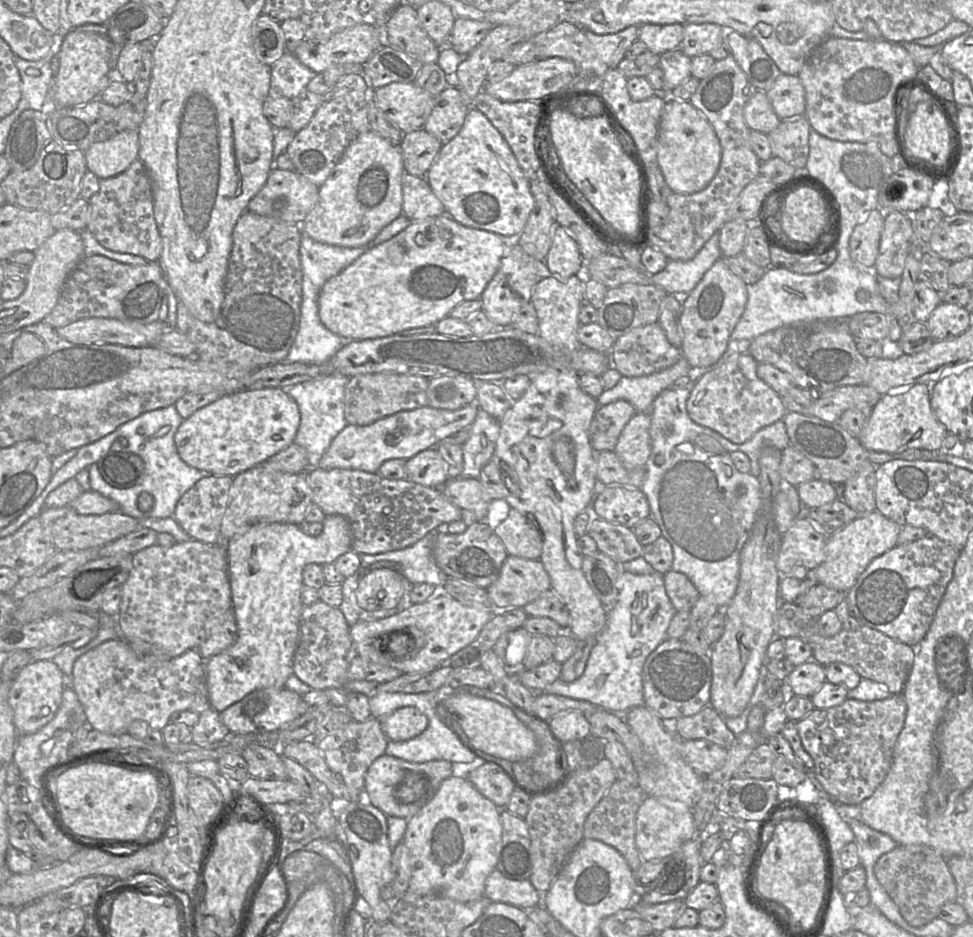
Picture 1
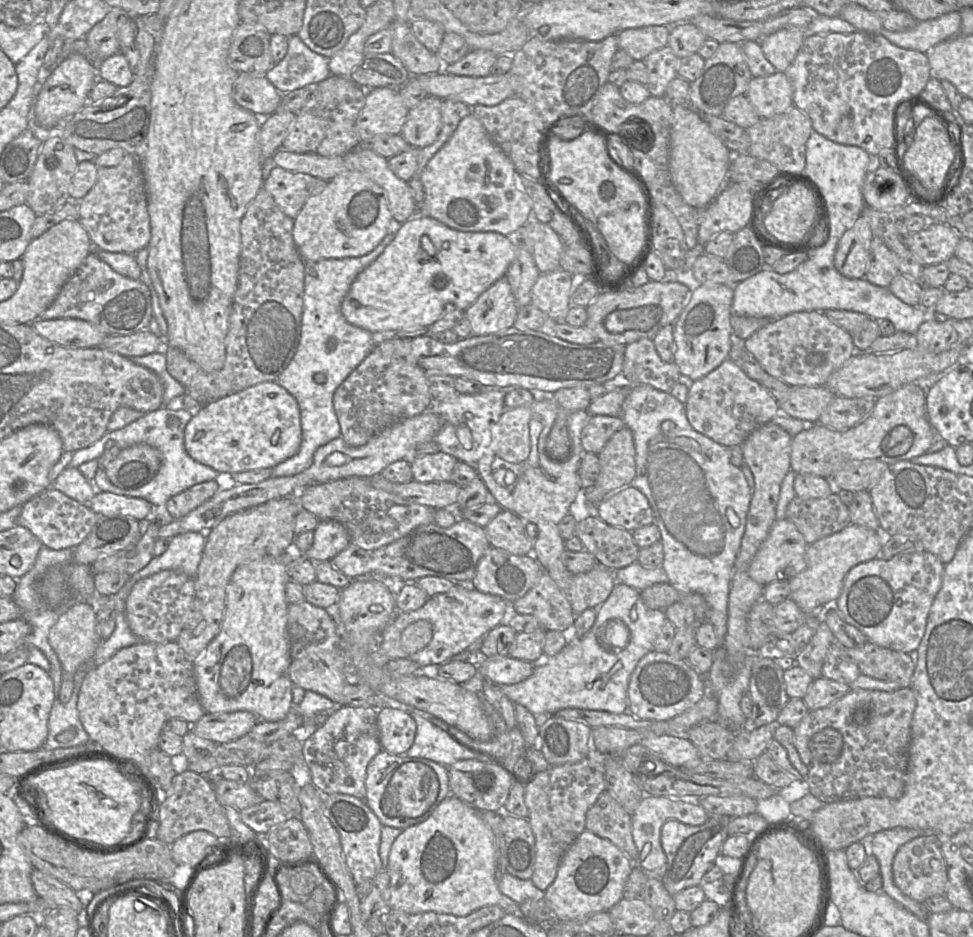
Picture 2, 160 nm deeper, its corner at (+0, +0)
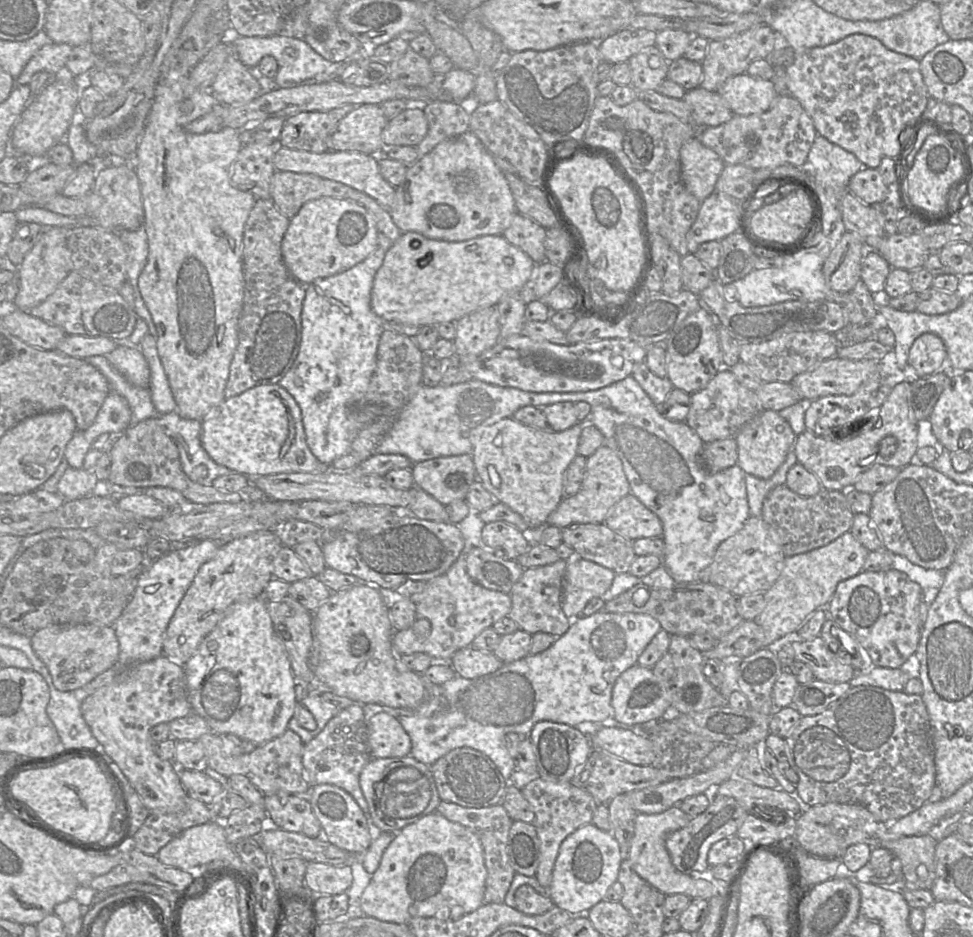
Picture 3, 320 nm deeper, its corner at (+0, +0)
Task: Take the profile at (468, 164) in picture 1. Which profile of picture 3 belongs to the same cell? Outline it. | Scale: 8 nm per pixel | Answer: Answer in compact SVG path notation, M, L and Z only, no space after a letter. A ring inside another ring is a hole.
M470 130L441 141L429 153L409 165L404 181L395 187L394 203L387 210L402 232L413 231L429 239L444 241L464 241L477 236L502 234L518 213L509 184L496 166L493 155Z

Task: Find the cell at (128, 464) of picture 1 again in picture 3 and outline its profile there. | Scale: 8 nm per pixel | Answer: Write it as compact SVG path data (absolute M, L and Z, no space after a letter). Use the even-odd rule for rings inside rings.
M158 415L128 426L109 451L111 471L109 481L126 487L168 487L179 491L191 504L237 503L244 500L242 493L231 493L193 482L182 470L176 443L158 423Z

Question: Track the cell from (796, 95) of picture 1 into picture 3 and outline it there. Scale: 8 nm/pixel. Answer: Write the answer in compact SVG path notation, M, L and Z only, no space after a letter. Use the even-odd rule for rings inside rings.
M742 73L728 79L717 91L734 115L748 116L767 111L778 93L771 80Z

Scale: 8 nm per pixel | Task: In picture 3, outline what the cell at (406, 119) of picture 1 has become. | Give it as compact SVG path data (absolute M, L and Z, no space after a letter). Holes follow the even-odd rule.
M366 103L356 106L343 117L335 132L330 137L330 151L358 151L372 155L378 160L379 151L383 147L382 131L388 119L385 117L379 104Z

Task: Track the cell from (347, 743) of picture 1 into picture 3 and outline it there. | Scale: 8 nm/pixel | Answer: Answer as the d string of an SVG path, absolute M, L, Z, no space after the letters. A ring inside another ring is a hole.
M354 703L341 710L311 741L304 745L302 763L310 786L331 784L353 797L369 818L368 803L360 787L360 773L372 759L368 745L368 720L364 703Z

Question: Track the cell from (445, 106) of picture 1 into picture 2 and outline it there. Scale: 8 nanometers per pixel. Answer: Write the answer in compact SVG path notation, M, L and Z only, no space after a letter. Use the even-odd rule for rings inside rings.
M427 96L409 109L400 135L411 147L423 148L436 140L442 127L441 103L441 98Z

